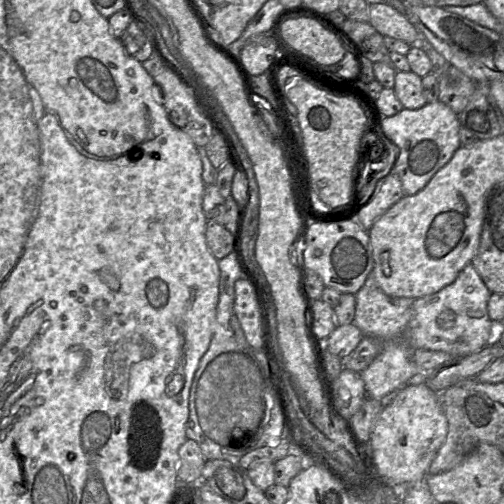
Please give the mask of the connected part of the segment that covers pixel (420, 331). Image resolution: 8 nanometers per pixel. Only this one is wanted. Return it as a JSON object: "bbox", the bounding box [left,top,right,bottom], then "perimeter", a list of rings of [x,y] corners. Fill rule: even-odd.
{"bbox":[408,265,494,359],"perimeter":[[[466,265],[453,283],[435,294],[413,301],[412,317],[408,323],[411,347],[446,352],[455,359],[479,352],[487,345],[493,331],[494,322],[487,310],[491,294],[474,266]]]}

